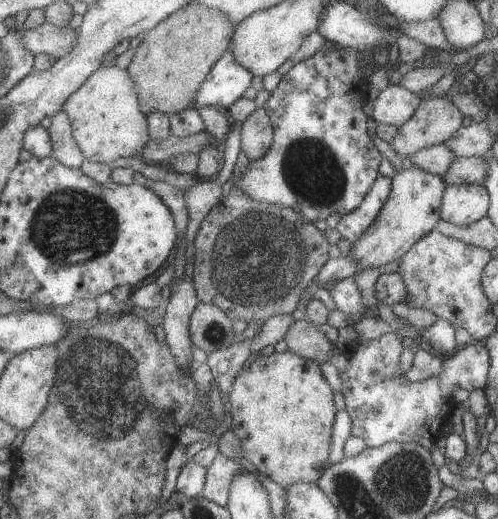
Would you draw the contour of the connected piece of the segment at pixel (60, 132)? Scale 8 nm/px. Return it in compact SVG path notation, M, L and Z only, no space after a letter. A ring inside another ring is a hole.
M63 110L52 117L49 130L54 144L54 157L69 168L81 169L86 156L74 137L74 126L68 112Z

